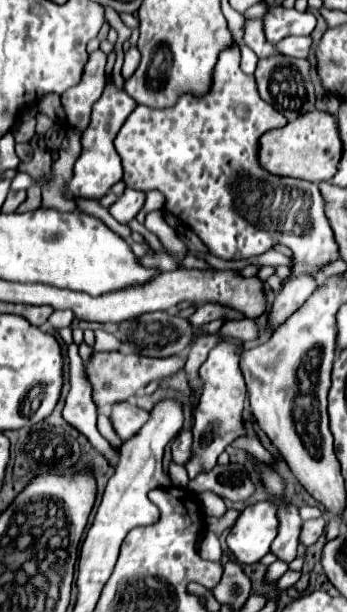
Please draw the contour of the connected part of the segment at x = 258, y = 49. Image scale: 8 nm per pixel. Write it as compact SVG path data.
M261 19L247 21L243 43L245 43L247 47L251 47L251 49L257 53L257 57L269 57L269 55L275 53L273 45L265 39L265 33L263 33L263 21L261 21Z

